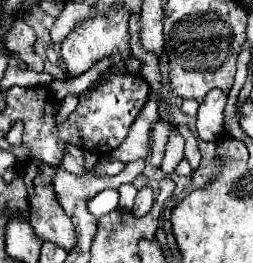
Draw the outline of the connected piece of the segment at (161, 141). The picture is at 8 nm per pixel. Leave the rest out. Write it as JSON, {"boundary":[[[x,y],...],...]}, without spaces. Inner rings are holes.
{"boundary":[[[164,121],[154,123],[154,131],[152,131],[152,153],[150,153],[150,163],[154,167],[160,167],[162,159],[164,159],[164,149],[166,149],[166,143],[168,143],[168,137],[170,137],[172,129],[174,127],[170,123],[164,123]]]}

